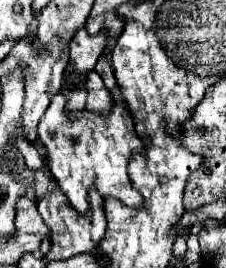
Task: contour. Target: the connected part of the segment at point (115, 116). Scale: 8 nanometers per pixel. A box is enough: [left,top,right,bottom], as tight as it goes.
[38,94,142,212]

